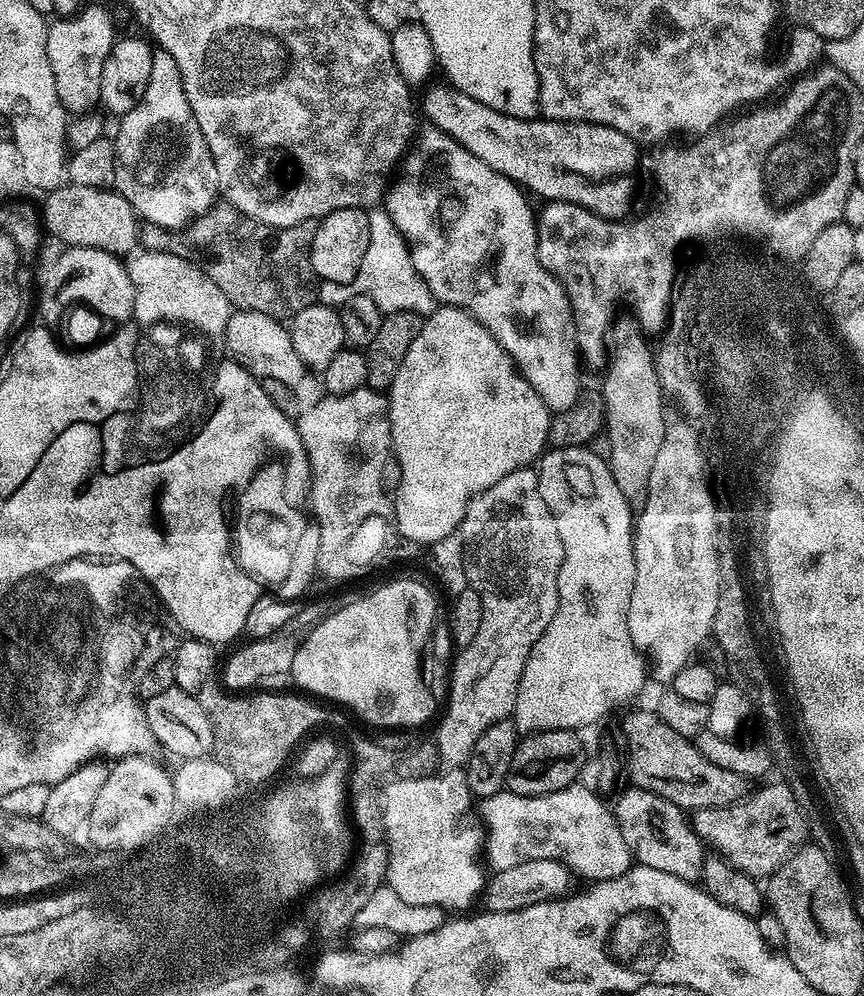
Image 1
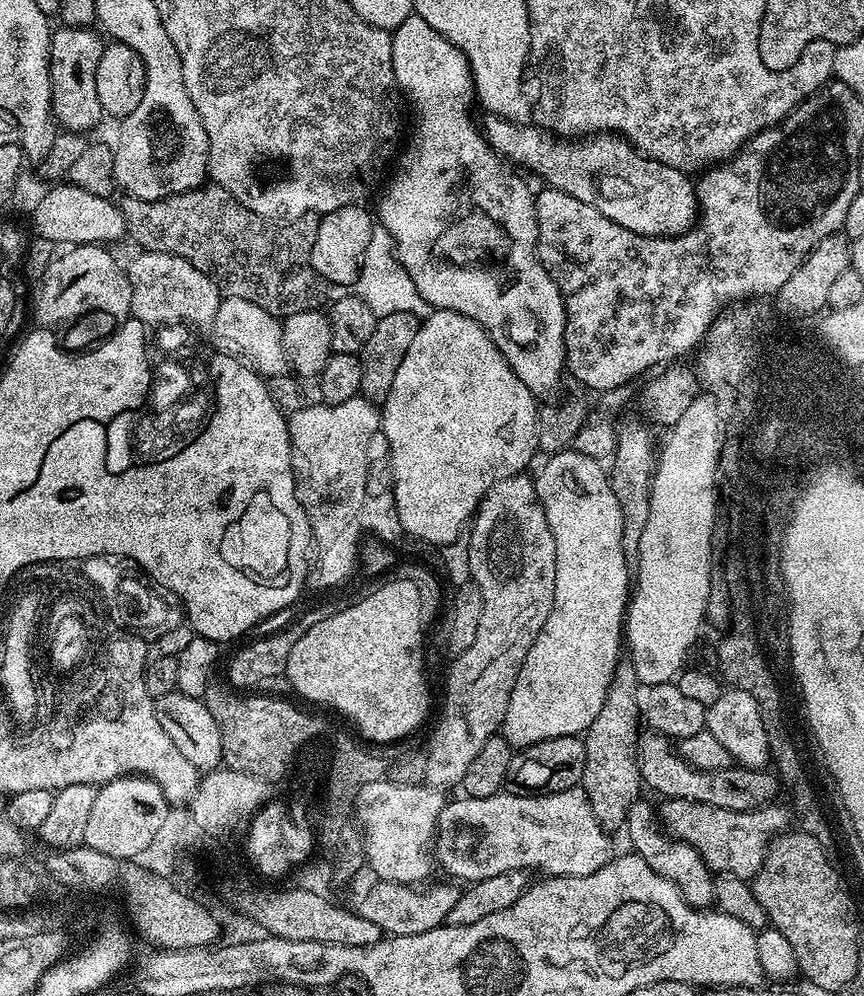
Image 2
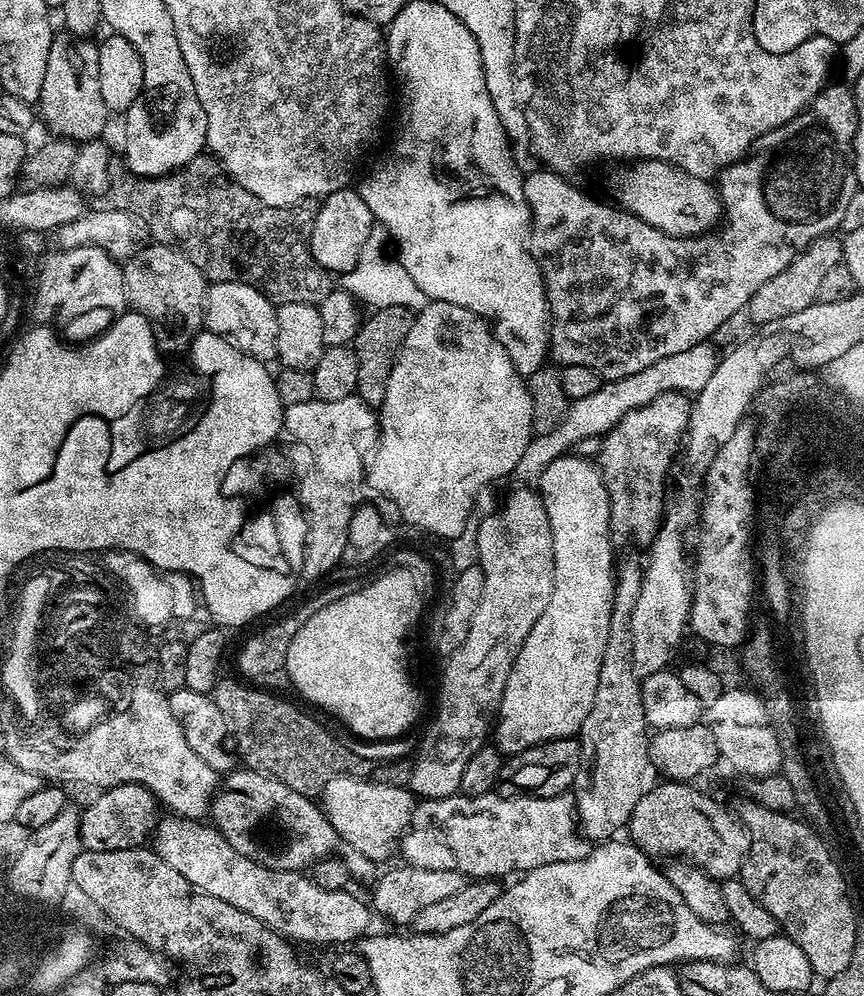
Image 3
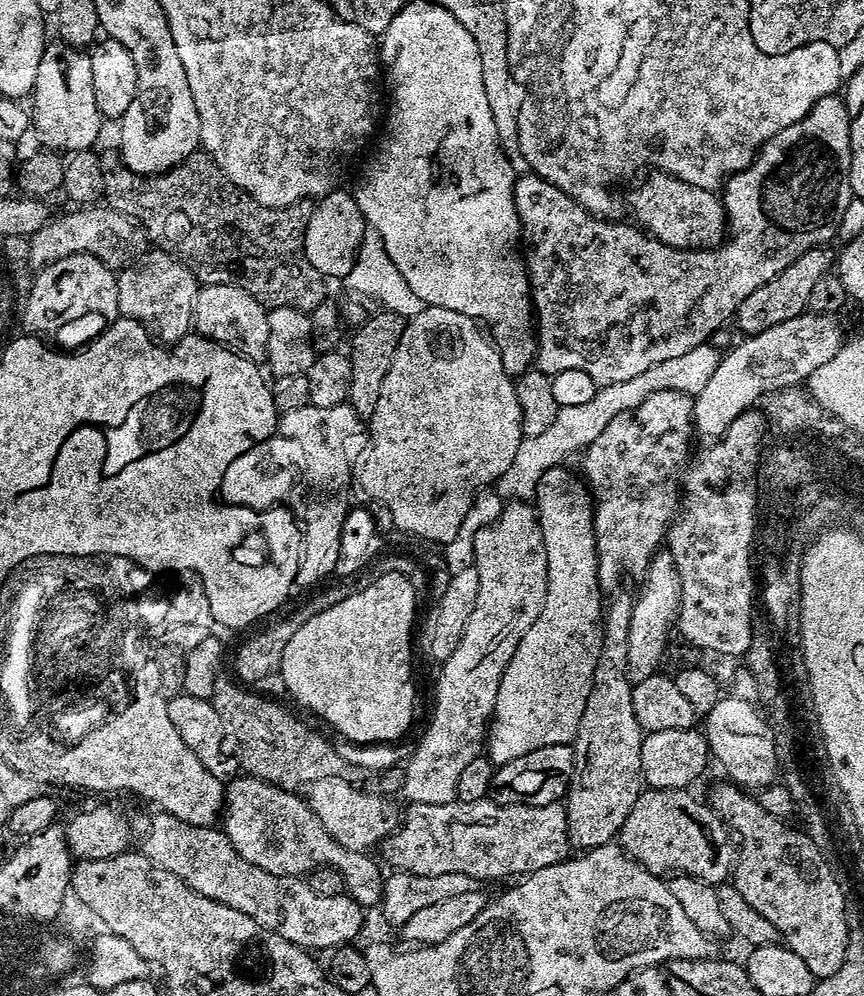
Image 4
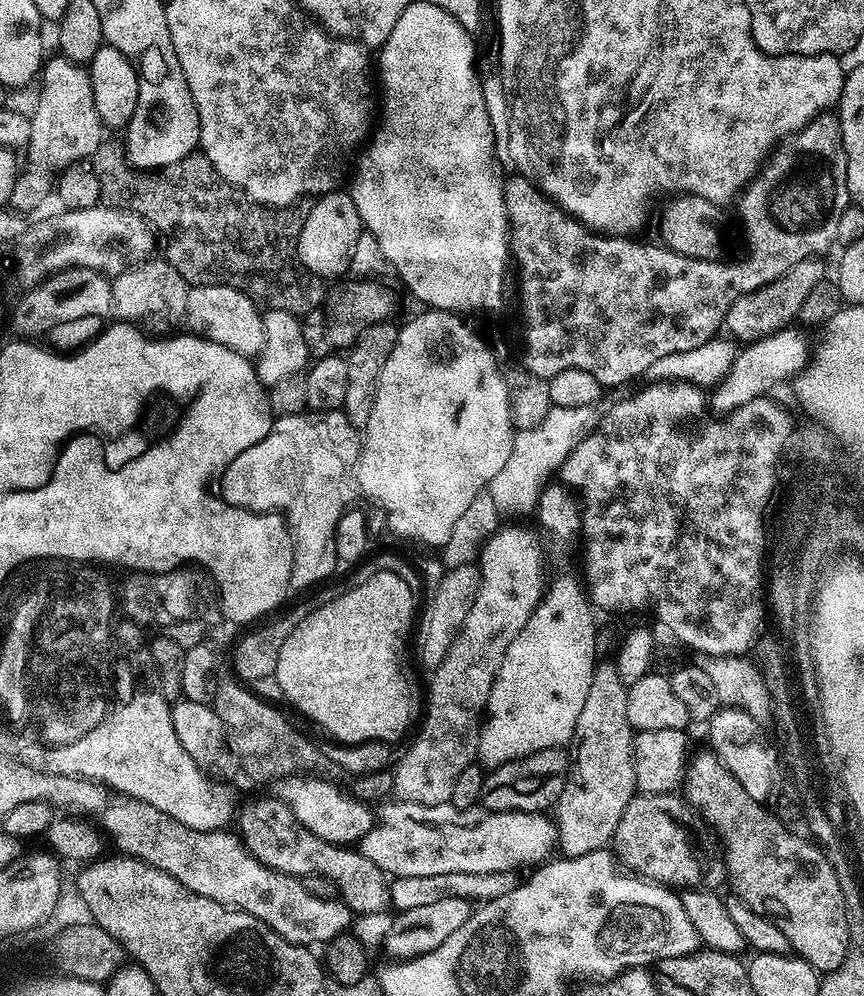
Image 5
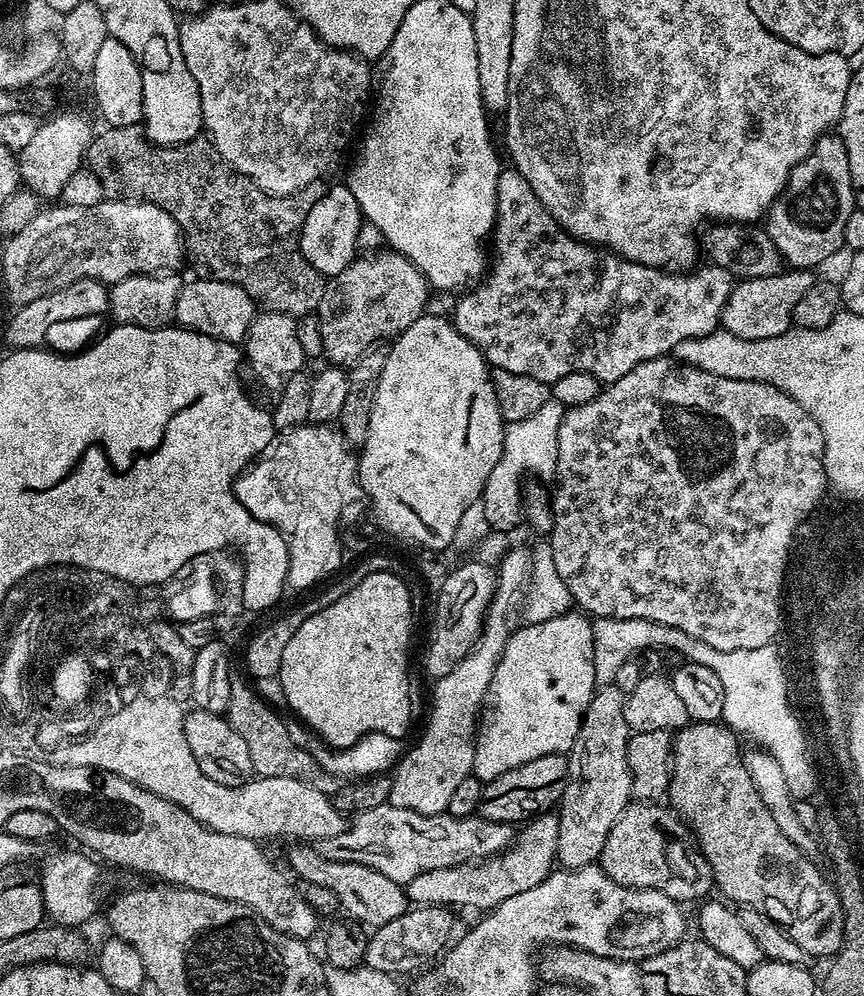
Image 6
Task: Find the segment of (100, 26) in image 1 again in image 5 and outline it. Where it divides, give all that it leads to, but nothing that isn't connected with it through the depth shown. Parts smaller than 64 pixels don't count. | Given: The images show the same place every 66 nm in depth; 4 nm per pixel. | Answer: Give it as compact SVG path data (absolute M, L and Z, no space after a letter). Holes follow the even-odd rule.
M59 54L53 56L53 60L51 57L43 65L42 75L38 80L40 101L37 102L36 109L31 109L30 112L32 121L26 155L36 163L33 165L43 166L48 170L63 170L91 157L98 146L104 143L106 129L94 106L91 75L73 60L67 60Z

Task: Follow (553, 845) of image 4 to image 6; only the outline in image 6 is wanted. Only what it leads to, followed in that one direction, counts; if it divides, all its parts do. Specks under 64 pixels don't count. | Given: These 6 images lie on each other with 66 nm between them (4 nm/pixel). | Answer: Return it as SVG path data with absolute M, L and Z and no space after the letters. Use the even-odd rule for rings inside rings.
M385 803L355 813L344 831L323 841L322 851L327 860L358 862L362 866L370 866L370 870L378 874L386 874L386 878L402 886L407 886L418 874L426 874L426 870L453 868L459 864L498 856L511 845L513 839L513 825L483 820L478 814L431 816Z

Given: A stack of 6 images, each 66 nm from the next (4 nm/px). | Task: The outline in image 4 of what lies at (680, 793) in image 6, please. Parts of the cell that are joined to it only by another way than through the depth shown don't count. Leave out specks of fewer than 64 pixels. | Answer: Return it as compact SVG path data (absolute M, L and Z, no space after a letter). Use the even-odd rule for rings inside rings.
M731 782L723 783L713 786L710 803L738 841L734 865L734 883L738 894L742 894L742 898L746 898L746 902L750 902L750 906L754 906L754 910L762 914L762 918L774 922L783 943L794 950L794 954L798 954L798 958L802 958L806 966L810 966L812 976L829 976L840 964L845 939L843 900L840 896L842 886L838 885L835 878L832 860L812 841L806 831L791 828L787 819L762 810L759 799L745 789Z

